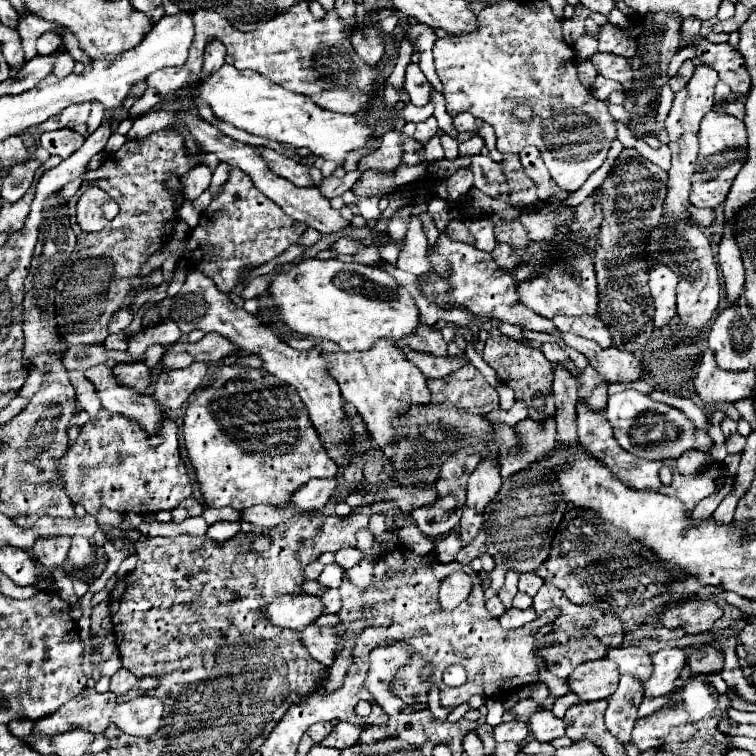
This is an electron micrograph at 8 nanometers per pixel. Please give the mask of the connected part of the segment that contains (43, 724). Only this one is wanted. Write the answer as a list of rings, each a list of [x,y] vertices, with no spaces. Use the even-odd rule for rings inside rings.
[[[86,688],[84,692],[80,692],[74,700],[64,704],[52,716],[36,720],[36,726],[34,726],[32,732],[42,734],[42,736],[52,736],[52,734],[68,732],[70,728],[86,728],[88,732],[102,734],[108,726],[118,726],[126,734],[137,737],[150,737],[152,734],[156,734],[158,728],[160,728],[162,710],[164,710],[162,702],[158,698],[154,698],[154,696],[152,698],[148,695],[138,696],[126,703],[118,704],[114,692],[100,694],[94,688]]]

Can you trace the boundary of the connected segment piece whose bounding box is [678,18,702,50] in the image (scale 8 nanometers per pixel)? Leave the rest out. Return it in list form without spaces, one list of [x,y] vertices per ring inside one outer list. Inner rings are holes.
[[[694,18],[684,20],[684,24],[682,24],[682,40],[680,40],[678,50],[686,48],[686,46],[690,44],[690,40],[698,36],[698,32],[700,32],[700,24],[702,24],[702,22],[700,22],[700,20],[694,20]]]

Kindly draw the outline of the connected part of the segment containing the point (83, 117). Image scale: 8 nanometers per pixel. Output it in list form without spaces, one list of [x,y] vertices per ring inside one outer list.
[[[82,102],[82,104],[72,104],[68,108],[64,108],[58,114],[58,122],[60,126],[66,126],[68,122],[86,122],[90,114],[90,102]]]

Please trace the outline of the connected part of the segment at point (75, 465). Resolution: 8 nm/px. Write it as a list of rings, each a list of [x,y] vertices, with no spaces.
[[[103,408],[98,416],[82,426],[76,442],[62,456],[56,472],[64,482],[70,502],[82,504],[92,516],[102,508],[120,514],[172,510],[192,496],[190,472],[180,458],[178,426],[170,418],[164,418],[156,434],[148,434],[138,422]]]

